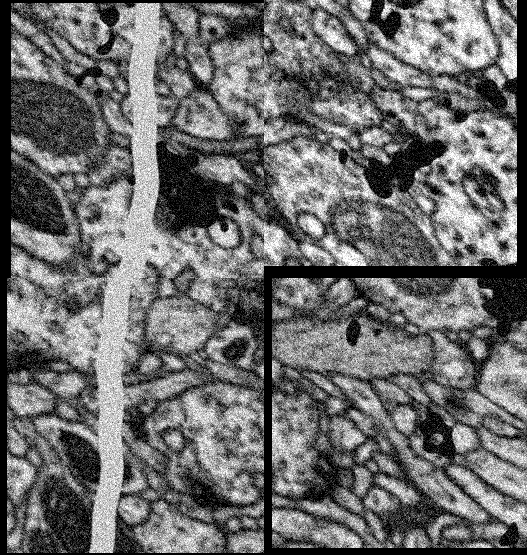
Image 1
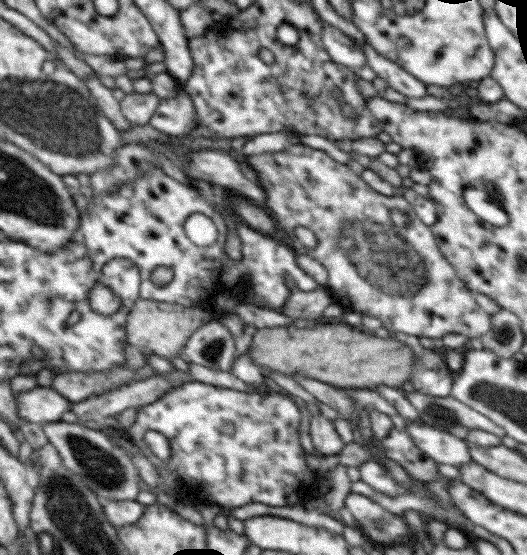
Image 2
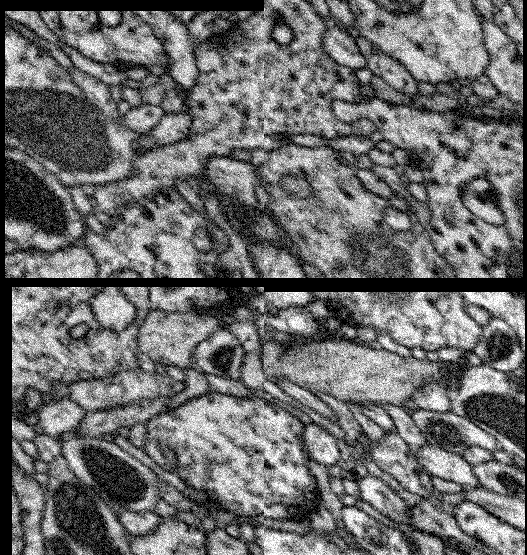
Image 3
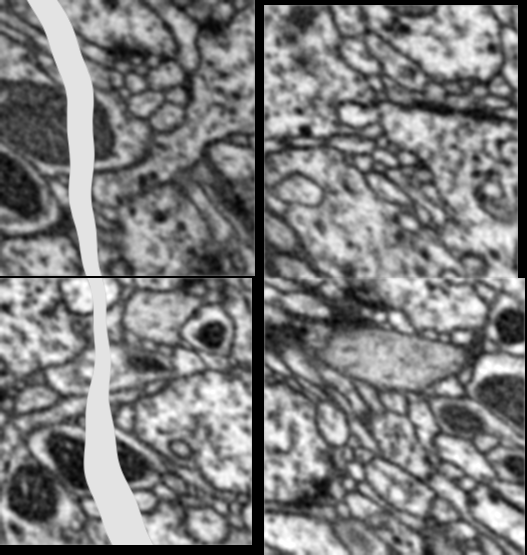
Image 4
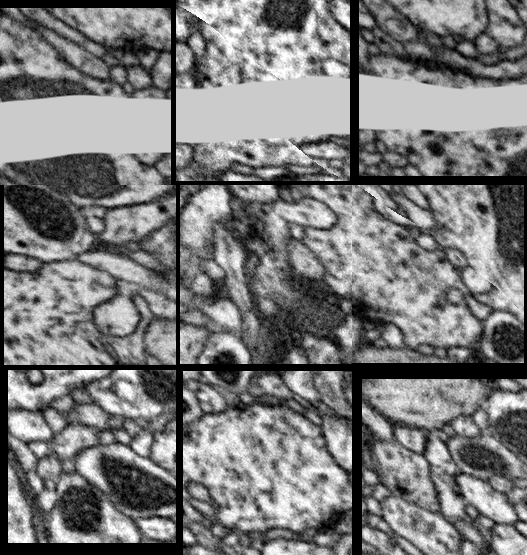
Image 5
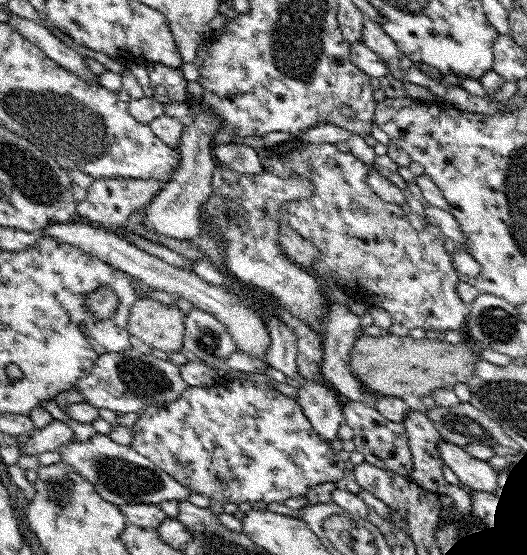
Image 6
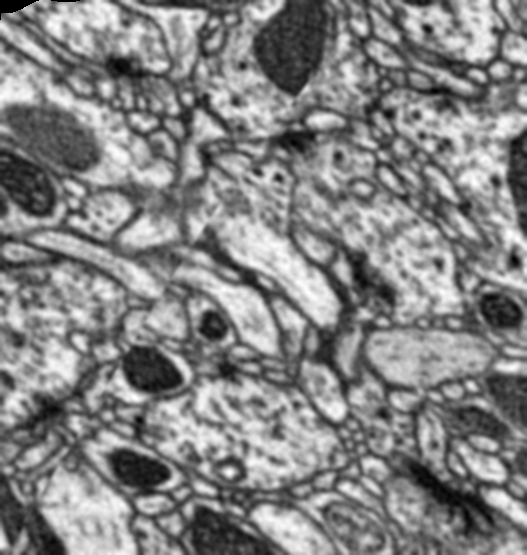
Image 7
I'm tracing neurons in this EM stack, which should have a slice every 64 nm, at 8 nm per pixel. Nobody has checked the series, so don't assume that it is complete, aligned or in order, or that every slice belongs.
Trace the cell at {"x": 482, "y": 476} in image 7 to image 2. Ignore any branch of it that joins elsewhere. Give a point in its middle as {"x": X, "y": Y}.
{"x": 447, "y": 450}

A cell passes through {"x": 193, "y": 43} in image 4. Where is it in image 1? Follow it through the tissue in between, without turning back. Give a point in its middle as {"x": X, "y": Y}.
{"x": 186, "y": 18}

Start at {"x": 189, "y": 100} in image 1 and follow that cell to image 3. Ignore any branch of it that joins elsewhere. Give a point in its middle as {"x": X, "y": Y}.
{"x": 173, "y": 128}

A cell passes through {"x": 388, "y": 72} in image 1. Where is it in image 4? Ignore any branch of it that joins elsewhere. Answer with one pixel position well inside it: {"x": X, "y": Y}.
{"x": 395, "y": 65}

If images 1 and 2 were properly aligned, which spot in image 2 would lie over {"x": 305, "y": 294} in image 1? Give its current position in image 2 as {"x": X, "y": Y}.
{"x": 282, "y": 302}

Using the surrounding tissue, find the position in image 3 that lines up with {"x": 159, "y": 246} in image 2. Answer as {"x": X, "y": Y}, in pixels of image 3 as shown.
{"x": 163, "y": 256}

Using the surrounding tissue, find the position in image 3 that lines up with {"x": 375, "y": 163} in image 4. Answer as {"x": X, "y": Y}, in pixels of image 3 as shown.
{"x": 367, "y": 160}

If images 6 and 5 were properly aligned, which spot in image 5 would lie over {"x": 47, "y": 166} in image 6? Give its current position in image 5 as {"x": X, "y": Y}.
{"x": 63, "y": 203}

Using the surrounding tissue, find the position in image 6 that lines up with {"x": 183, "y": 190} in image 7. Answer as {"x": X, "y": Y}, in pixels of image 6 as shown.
{"x": 189, "y": 180}

